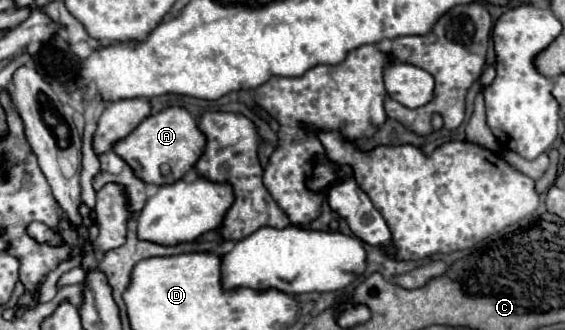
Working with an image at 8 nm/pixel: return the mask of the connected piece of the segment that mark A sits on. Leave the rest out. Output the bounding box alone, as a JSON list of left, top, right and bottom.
[113,107,205,185]

